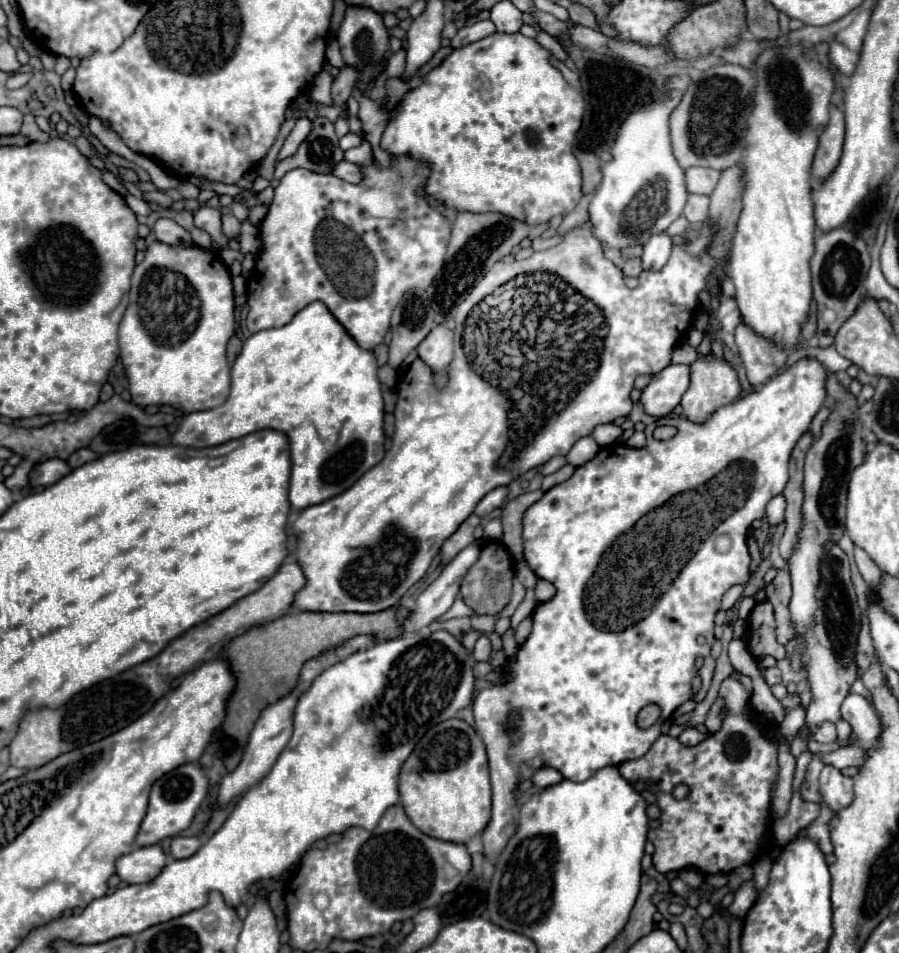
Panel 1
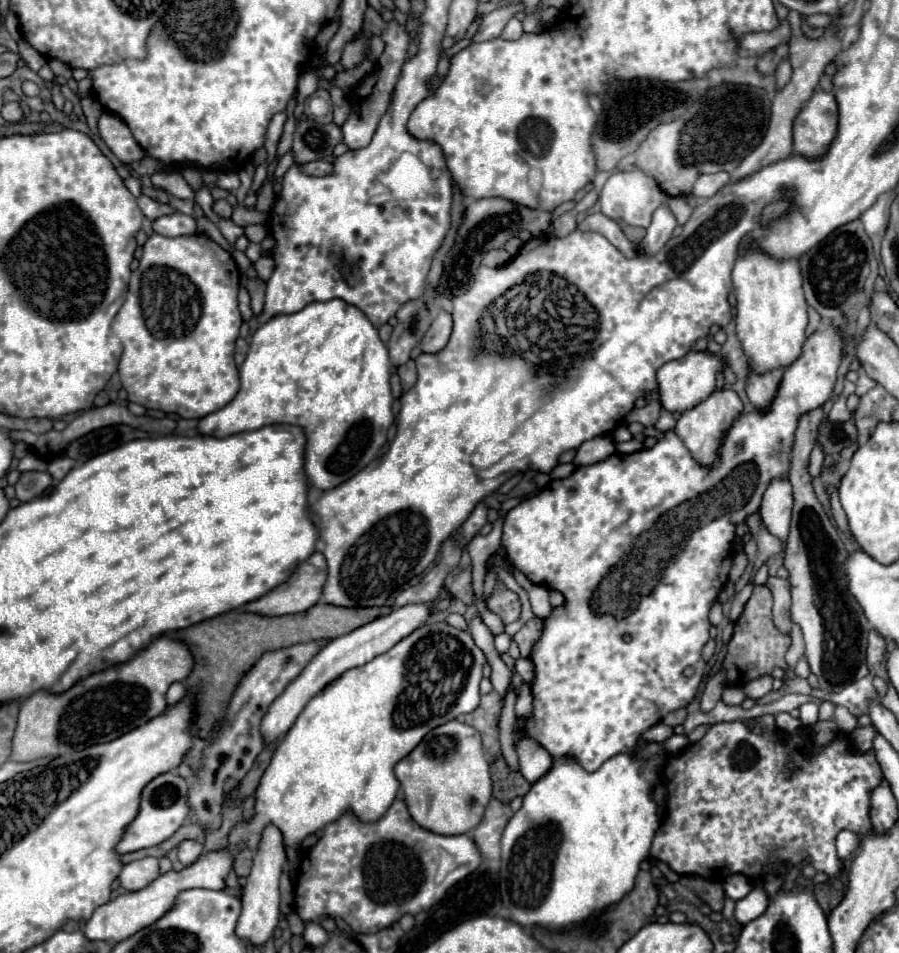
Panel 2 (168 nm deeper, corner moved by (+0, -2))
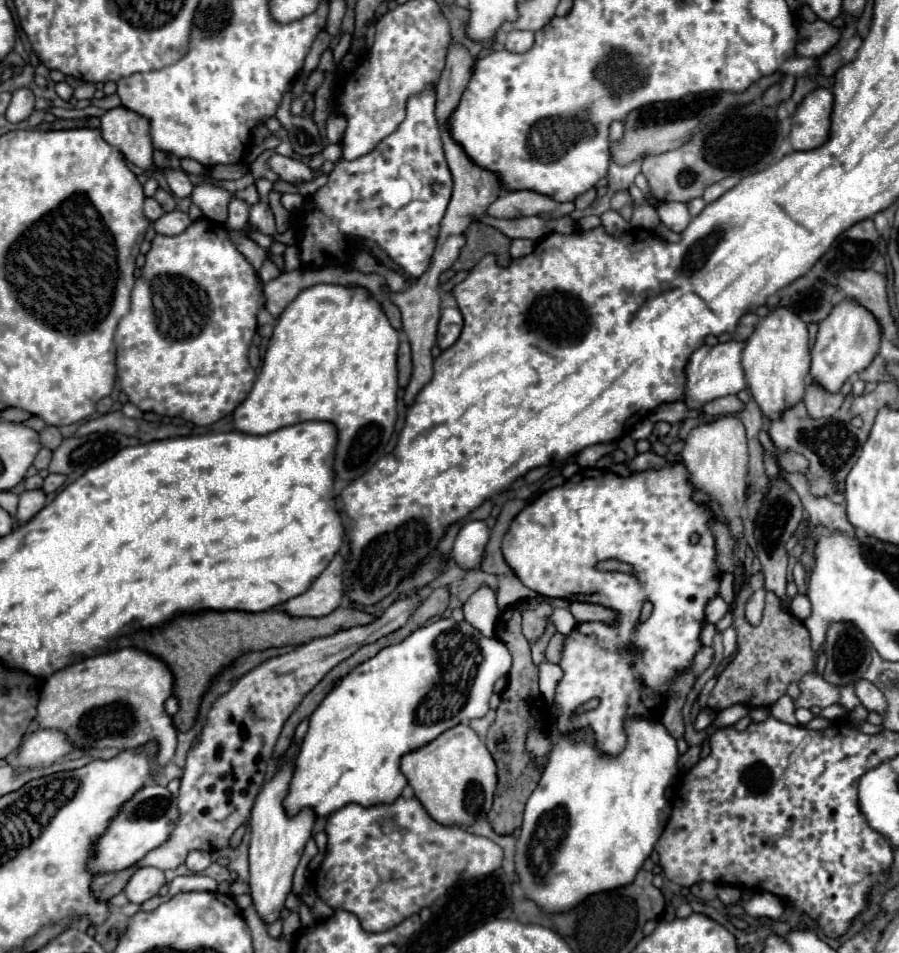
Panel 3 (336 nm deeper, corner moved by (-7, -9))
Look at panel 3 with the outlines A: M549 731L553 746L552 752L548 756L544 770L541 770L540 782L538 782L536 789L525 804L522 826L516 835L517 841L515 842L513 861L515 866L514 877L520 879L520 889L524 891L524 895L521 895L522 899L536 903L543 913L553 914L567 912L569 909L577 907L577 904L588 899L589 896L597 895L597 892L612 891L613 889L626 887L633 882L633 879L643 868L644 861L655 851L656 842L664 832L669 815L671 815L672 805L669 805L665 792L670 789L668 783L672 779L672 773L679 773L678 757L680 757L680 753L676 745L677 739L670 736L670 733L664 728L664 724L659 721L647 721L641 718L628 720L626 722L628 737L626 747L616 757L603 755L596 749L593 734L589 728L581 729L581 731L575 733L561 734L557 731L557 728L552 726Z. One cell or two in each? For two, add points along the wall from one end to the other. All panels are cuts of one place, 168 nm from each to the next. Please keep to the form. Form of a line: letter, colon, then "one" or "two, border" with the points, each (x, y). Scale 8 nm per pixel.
A: one

